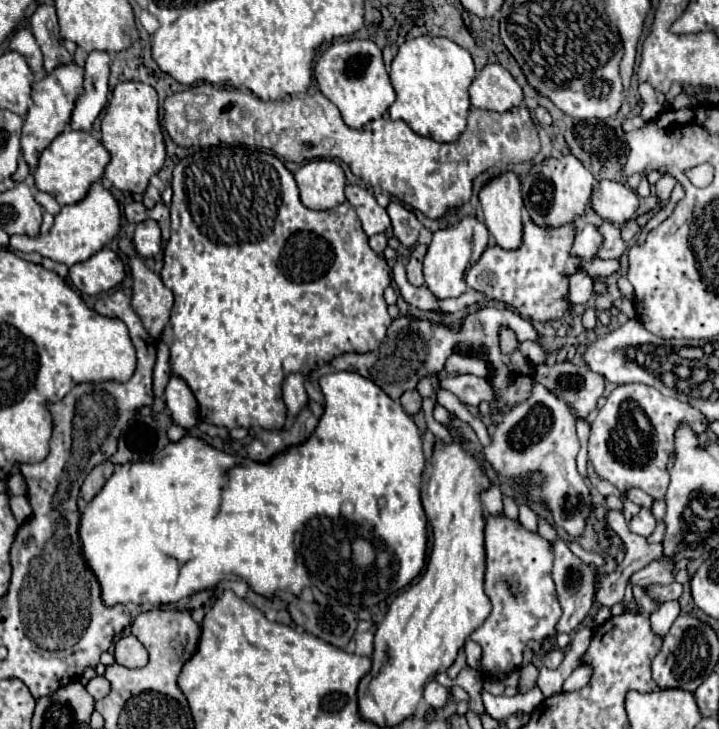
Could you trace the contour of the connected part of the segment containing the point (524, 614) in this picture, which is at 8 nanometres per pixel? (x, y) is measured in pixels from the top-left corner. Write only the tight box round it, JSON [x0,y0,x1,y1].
[471,512,561,680]

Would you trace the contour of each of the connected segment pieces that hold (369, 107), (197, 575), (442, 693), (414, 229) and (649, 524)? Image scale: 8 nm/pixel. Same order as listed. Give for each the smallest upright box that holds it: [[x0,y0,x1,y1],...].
[[315,40,395,128],[81,374,427,606],[423,680,447,707],[387,200,421,248],[629,508,655,538]]

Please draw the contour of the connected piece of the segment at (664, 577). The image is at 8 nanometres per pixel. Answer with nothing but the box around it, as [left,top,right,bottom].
[631,558,675,586]

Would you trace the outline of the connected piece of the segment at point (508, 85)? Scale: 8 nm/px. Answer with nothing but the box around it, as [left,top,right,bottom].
[469,64,523,112]

